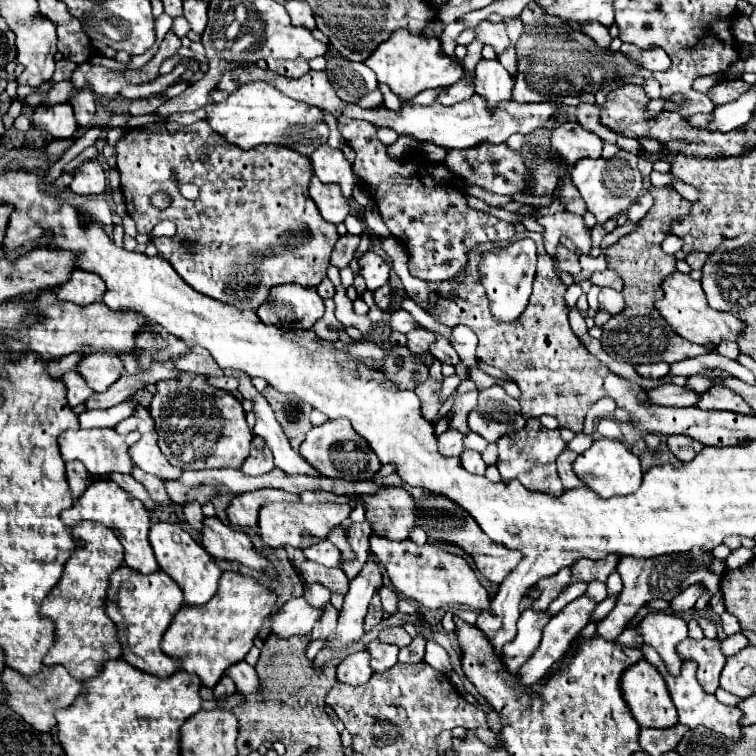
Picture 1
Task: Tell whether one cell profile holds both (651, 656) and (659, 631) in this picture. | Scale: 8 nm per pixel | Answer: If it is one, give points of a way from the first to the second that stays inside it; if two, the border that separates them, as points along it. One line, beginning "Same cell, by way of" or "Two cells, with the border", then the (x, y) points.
Two cells, with the border (644, 642), (657, 650), (657, 653), (667, 666), (667, 671), (671, 675), (680, 675), (682, 664), (685, 661)

